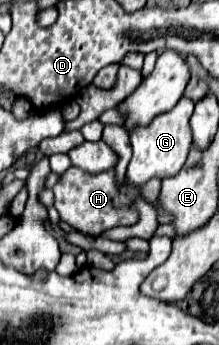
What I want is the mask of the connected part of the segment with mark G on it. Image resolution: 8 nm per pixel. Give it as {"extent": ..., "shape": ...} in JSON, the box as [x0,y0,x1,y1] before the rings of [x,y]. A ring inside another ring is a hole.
{"extent":[126,96,194,184],"shape":[[[182,96],[180,102],[170,112],[156,116],[148,126],[138,126],[136,130],[130,130],[132,160],[128,164],[126,178],[132,184],[144,184],[150,178],[164,178],[180,172],[192,144],[192,130],[188,124],[192,112],[194,112],[194,102]]]}

